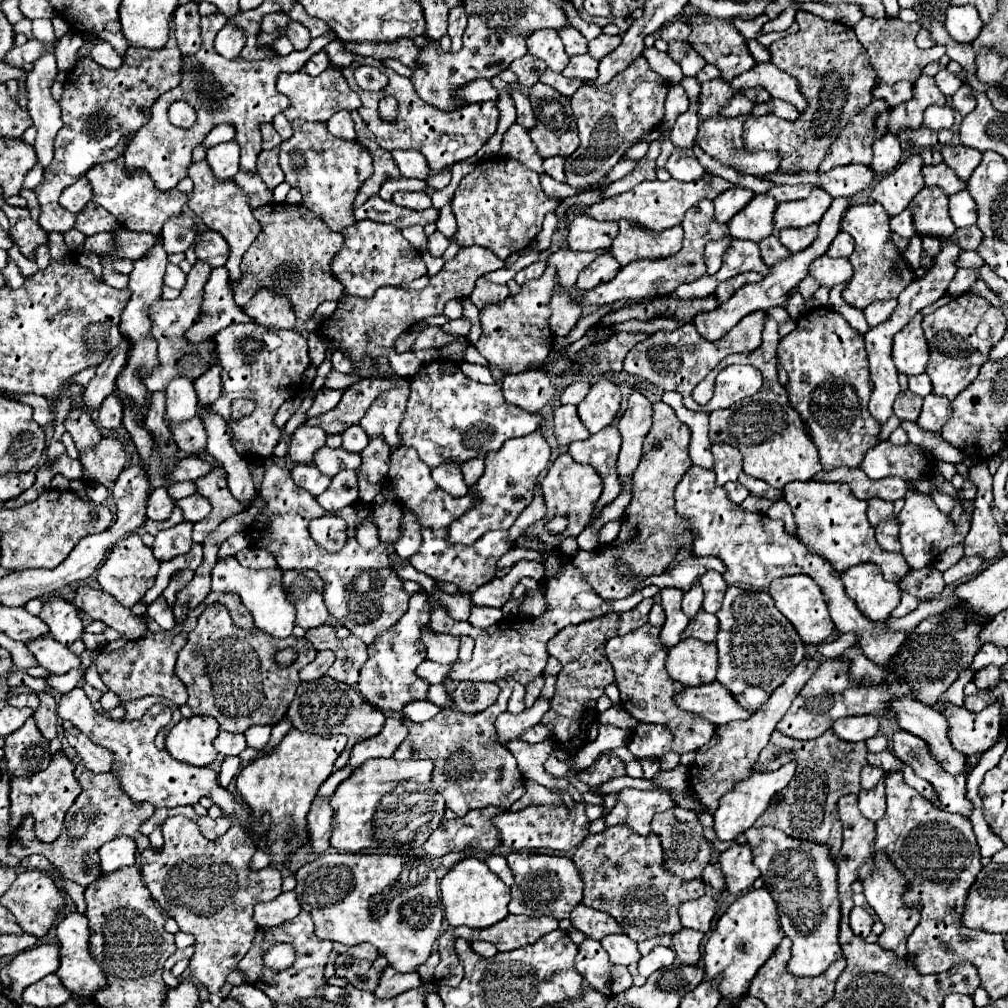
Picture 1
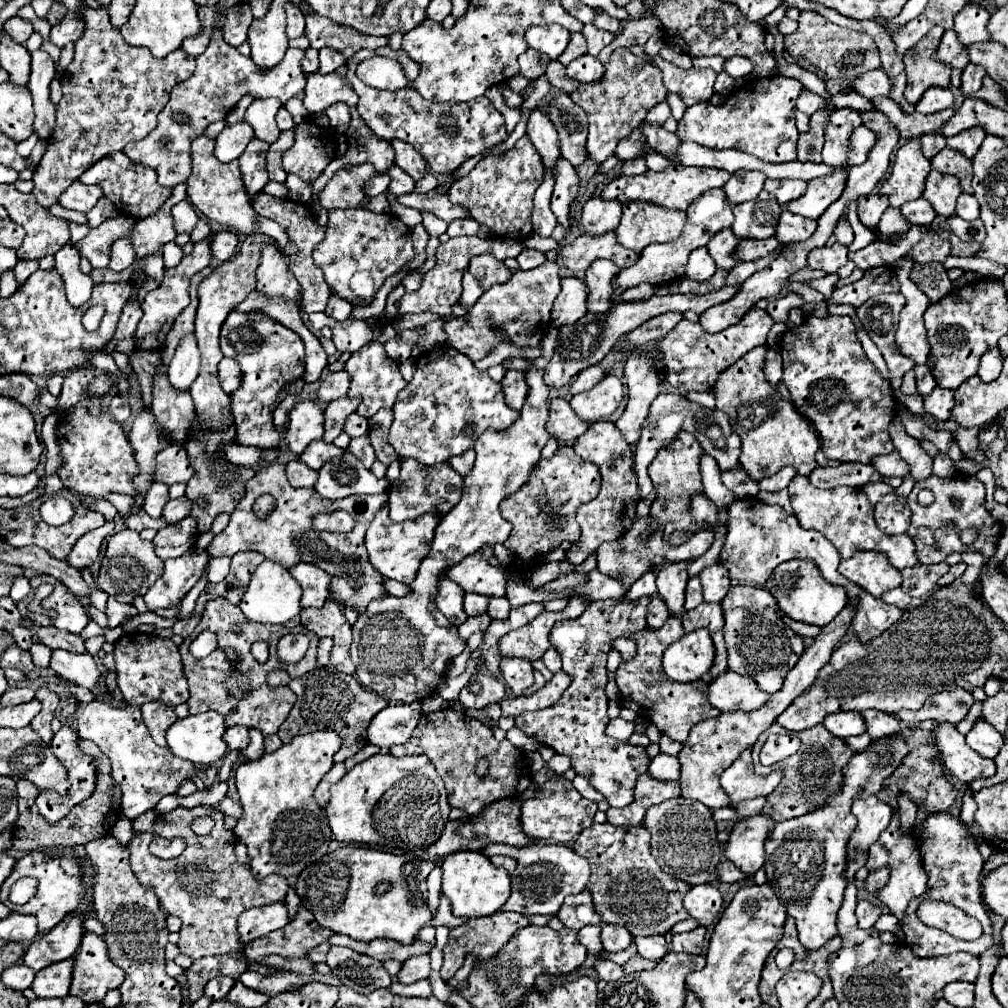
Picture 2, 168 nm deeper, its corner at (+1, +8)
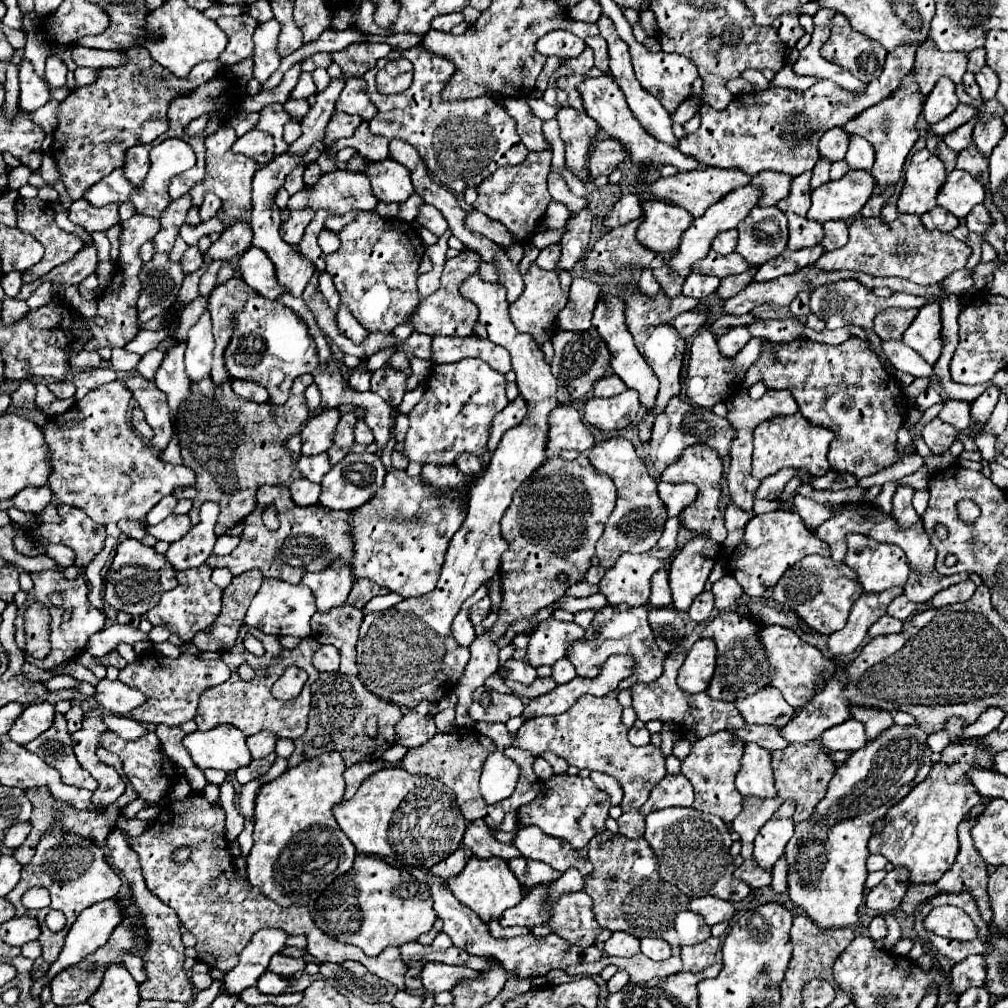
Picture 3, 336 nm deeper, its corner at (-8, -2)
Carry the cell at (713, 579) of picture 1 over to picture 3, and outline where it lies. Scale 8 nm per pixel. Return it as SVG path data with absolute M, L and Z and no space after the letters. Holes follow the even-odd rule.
M724 575L712 585L712 593L714 593L716 609L730 609L742 595L742 587L732 575Z

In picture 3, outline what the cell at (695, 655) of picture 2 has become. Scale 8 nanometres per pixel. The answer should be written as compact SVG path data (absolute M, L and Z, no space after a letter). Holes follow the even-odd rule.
M700 639L694 643L678 673L678 685L686 693L706 691L716 667L716 645L712 639Z

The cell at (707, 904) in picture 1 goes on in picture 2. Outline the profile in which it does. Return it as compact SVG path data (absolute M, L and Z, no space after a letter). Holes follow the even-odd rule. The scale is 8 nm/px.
M697 885L685 895L685 909L699 925L711 925L721 911L723 897L715 885Z

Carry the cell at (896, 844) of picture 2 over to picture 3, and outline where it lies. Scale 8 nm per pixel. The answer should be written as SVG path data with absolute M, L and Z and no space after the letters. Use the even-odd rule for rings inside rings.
M978 741L966 745L950 745L942 751L940 763L932 765L928 777L914 787L890 813L886 813L886 829L874 833L868 841L870 853L884 855L892 865L904 865L910 869L912 883L934 883L944 875L958 855L958 825L970 817L976 805L988 805L990 799L982 797L974 785L970 785L968 771L974 765L982 769L994 769L994 753Z

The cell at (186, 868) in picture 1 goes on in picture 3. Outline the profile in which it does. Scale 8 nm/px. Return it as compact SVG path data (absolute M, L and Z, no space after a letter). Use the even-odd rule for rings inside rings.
M192 793L184 801L174 801L164 807L142 835L128 837L130 847L140 857L142 875L148 889L168 907L172 907L178 913L180 923L196 937L196 951L200 961L226 973L236 967L240 951L250 943L250 937L258 929L274 927L286 931L288 935L304 935L308 939L308 953L320 963L342 963L352 959L362 963L370 973L388 979L392 985L396 985L398 991L406 987L404 975L408 967L402 961L398 947L384 949L378 957L368 957L362 953L362 949L324 935L314 925L308 907L292 905L284 909L264 897L260 889L248 885L248 881L236 879L234 861L228 855L228 841L224 837L224 819L226 813L220 807L208 803L202 793ZM178 847L190 847L192 851L190 857L182 863L172 859L172 853Z

